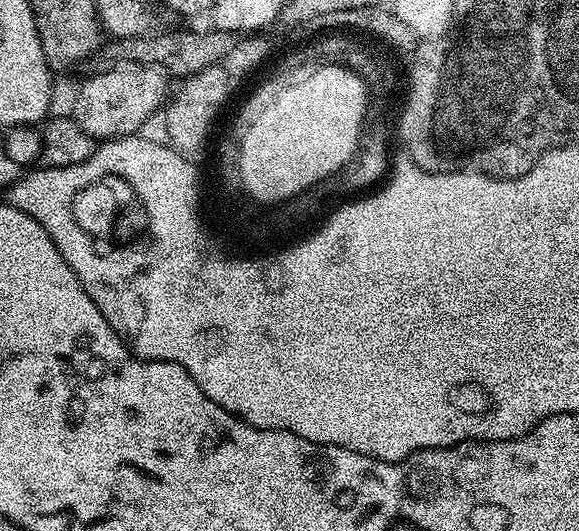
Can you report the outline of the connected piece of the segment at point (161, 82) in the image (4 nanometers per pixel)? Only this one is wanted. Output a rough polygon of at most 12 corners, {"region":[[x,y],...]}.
{"region":[[122,64],[82,84],[71,114],[98,140],[136,135],[166,105],[160,66]]}

